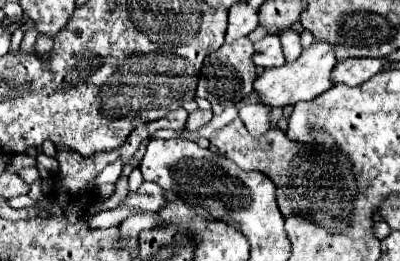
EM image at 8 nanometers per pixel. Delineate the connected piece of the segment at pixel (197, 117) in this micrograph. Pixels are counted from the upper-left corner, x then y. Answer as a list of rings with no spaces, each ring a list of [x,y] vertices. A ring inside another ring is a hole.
[[[196,109],[196,111],[192,111],[192,113],[190,113],[188,123],[186,123],[186,129],[194,131],[194,129],[202,127],[204,123],[208,123],[210,119],[212,119],[212,111],[202,111],[202,109]]]

